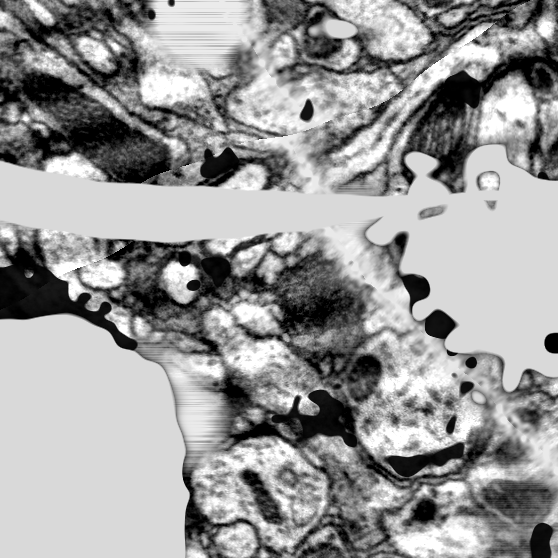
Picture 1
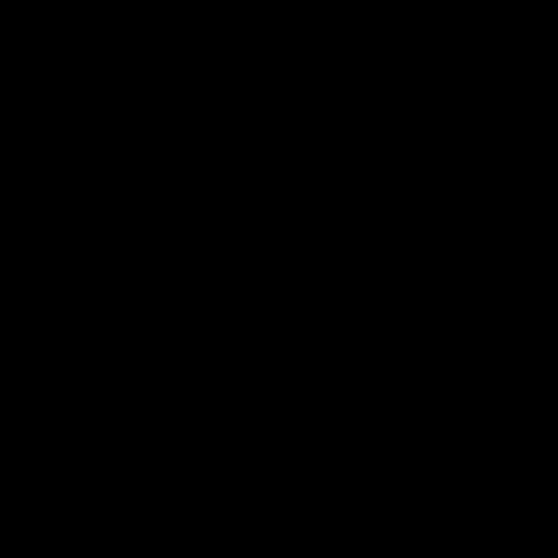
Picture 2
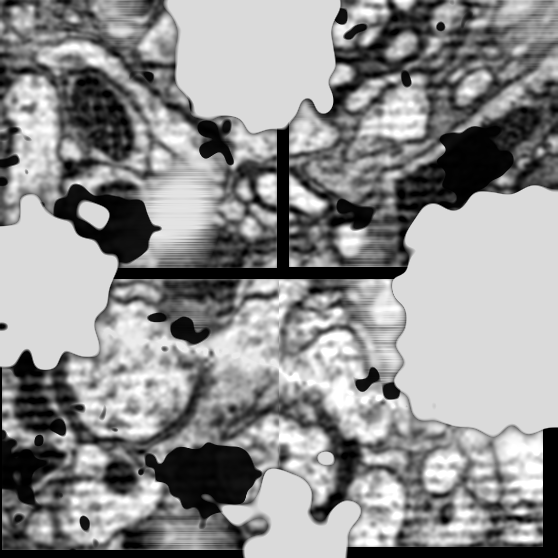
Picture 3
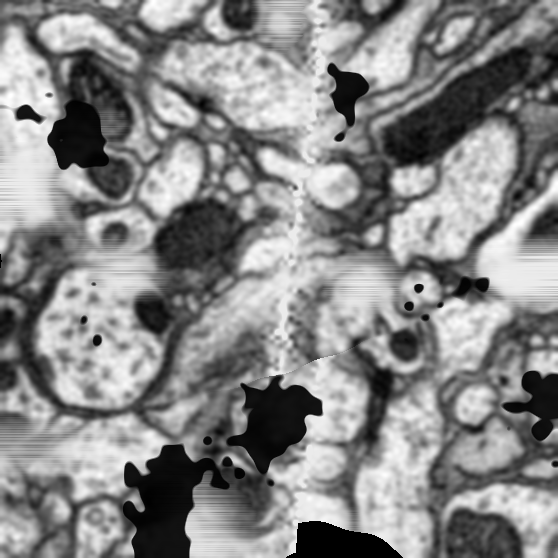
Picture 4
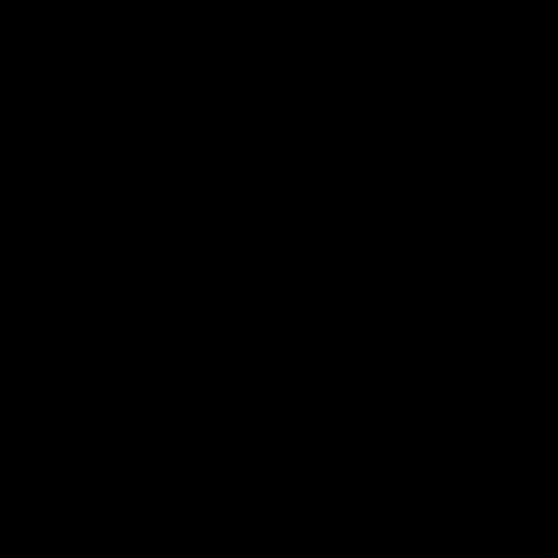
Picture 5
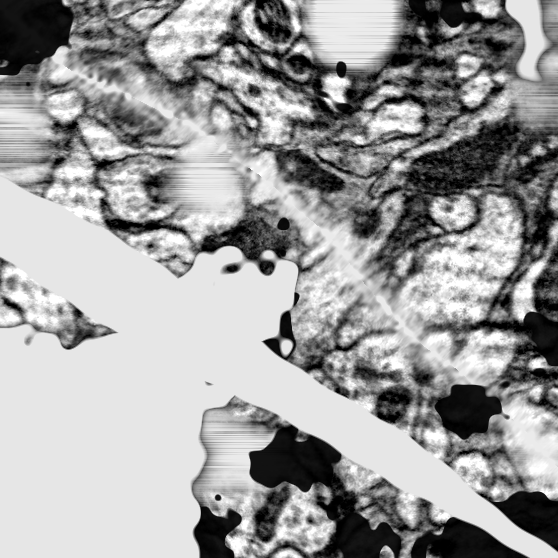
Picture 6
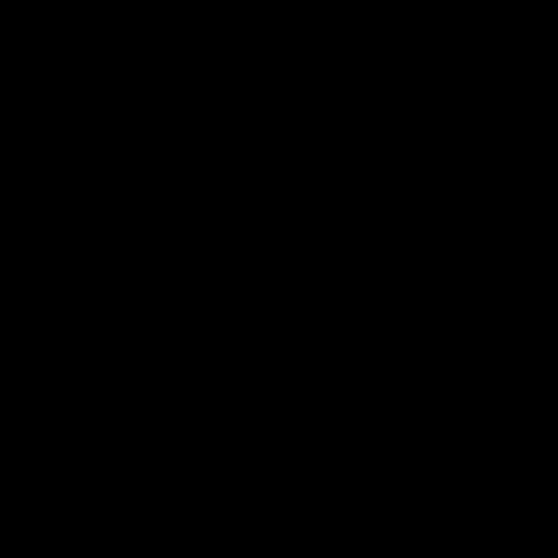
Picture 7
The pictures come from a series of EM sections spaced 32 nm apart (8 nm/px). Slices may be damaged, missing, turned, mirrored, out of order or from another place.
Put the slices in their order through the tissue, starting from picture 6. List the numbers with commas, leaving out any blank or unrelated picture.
6, 3, 1, 4

